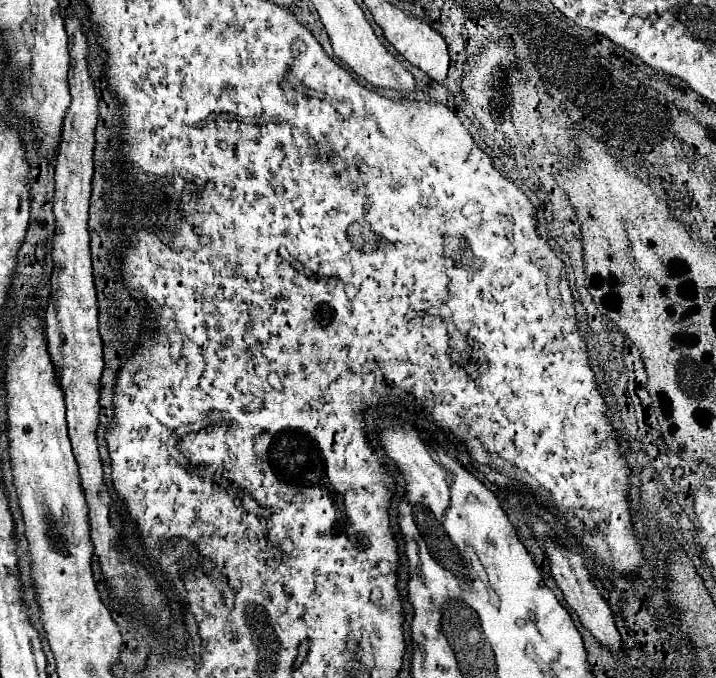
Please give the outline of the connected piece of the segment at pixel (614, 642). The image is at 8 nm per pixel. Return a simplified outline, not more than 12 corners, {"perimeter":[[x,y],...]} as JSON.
{"perimeter":[[549,540],[551,574],[579,622],[617,660],[613,614],[583,558]]}

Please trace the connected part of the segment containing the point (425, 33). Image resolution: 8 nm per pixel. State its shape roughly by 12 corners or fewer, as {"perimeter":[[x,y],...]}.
{"perimeter":[[373,4],[383,36],[413,66],[443,82],[445,40],[393,4]]}

